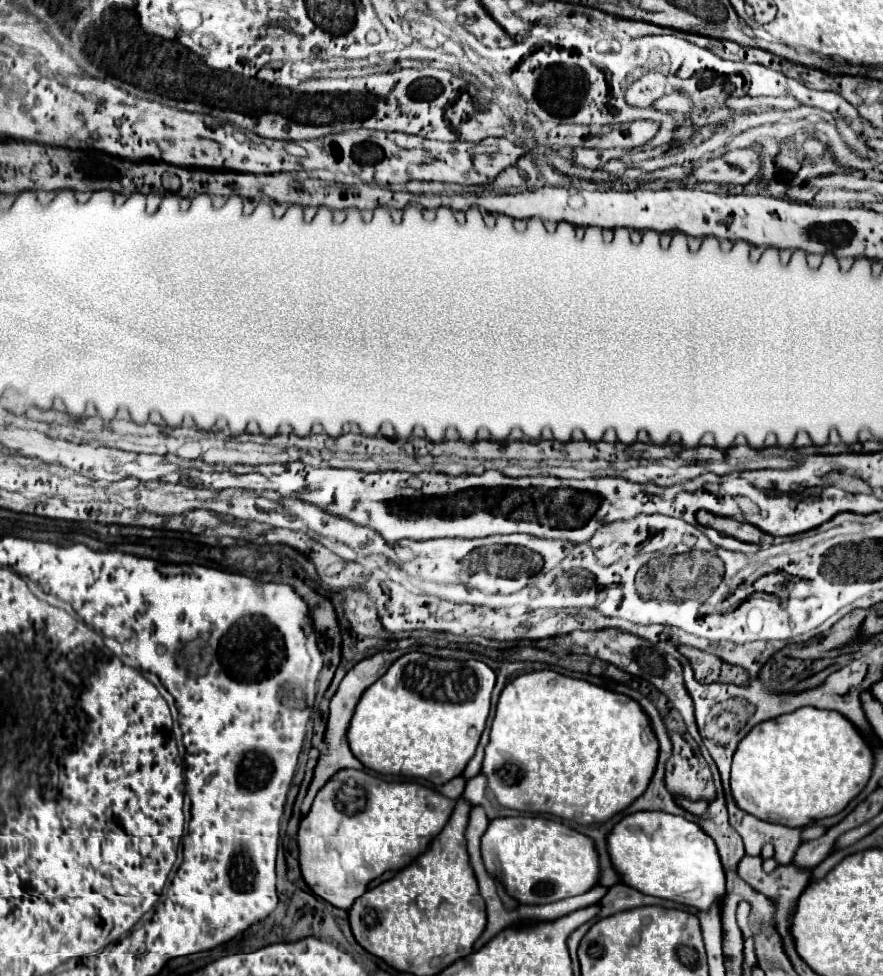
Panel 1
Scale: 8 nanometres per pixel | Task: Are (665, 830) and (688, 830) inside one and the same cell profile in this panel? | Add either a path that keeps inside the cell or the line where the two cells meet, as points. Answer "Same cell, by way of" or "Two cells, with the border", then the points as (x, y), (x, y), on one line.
Same cell, by way of (676, 834)

